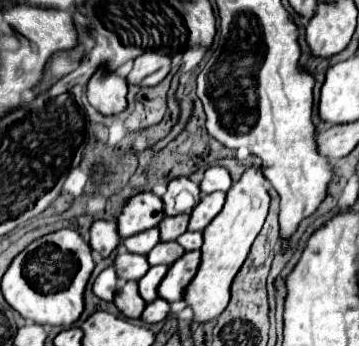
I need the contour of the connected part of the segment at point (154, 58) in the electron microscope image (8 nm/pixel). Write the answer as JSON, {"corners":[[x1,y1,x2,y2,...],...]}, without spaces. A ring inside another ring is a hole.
{"corners":[[155,51,143,53,141,57,135,59,135,65,127,75,127,81,139,87,153,87,165,79,165,75,169,73,171,60,171,56,164,53,155,53]]}

